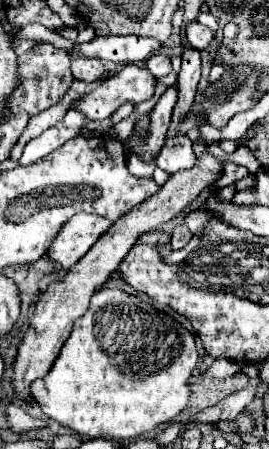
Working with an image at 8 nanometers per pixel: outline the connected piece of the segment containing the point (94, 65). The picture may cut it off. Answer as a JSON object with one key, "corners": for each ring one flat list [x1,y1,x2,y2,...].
{"corners":[[71,51,71,71,75,79,91,83,103,75,103,61,99,57,81,57,75,51]]}

